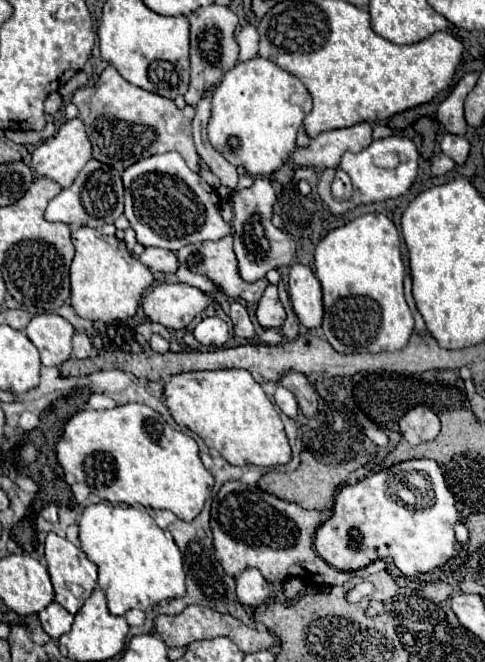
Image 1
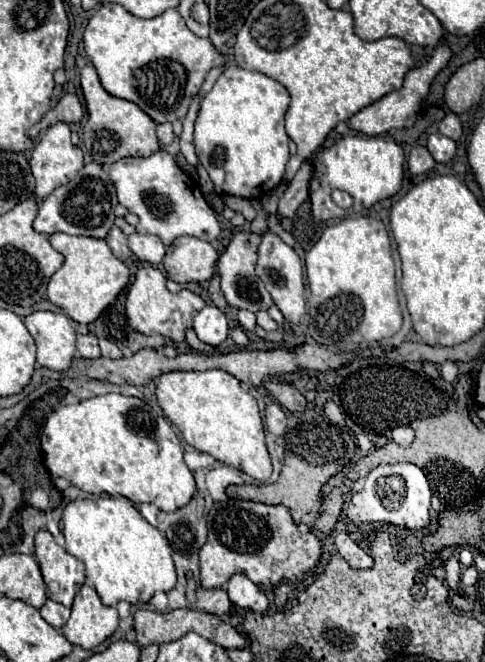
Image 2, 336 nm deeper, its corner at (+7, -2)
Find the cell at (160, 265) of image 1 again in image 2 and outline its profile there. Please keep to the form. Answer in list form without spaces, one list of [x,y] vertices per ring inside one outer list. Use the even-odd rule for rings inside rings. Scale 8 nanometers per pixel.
[[[138,232],[130,234],[128,246],[140,262],[148,262],[152,266],[158,266],[164,260],[164,254],[166,254],[166,248],[160,242],[160,238],[150,236],[150,234],[138,234]]]

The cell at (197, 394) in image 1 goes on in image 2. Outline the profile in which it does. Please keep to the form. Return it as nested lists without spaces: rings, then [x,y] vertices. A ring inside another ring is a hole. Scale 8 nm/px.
[[[224,370],[168,372],[162,374],[156,384],[156,398],[164,416],[182,432],[190,446],[228,466],[240,468],[260,482],[272,476],[258,402],[232,374]]]

